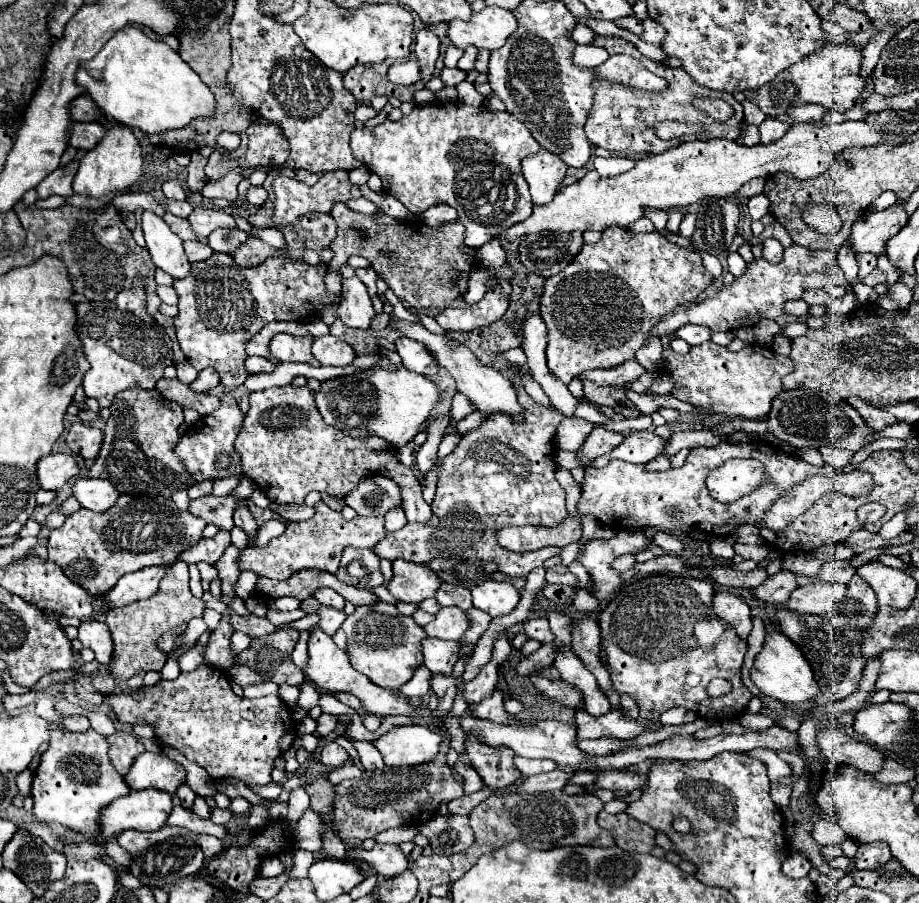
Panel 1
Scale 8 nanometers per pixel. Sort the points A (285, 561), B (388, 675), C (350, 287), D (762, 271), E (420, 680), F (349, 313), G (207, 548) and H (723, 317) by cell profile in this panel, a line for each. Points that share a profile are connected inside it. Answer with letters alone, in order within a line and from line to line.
A
B
C F
D H
E
G

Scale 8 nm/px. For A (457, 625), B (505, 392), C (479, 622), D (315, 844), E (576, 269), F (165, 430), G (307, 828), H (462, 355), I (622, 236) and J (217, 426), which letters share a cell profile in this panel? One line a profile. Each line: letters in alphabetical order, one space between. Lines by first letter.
A
B H
C
D G
E I
F
J

